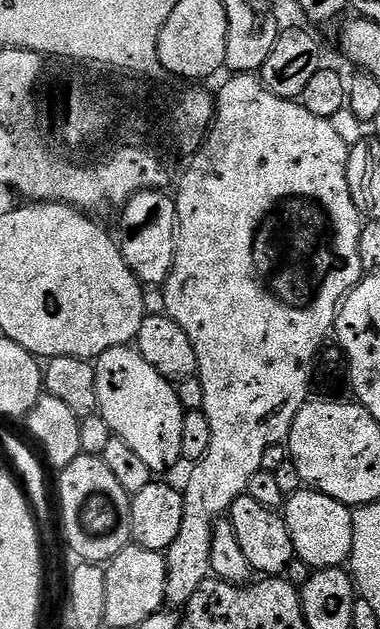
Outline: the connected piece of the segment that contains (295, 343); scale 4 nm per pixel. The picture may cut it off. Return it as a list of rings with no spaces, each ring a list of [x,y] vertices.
[[[236,73],[228,79],[220,87],[220,96],[215,96],[216,113],[212,116],[212,126],[207,135],[204,136],[203,143],[200,144],[198,150],[191,156],[192,159],[188,163],[188,168],[184,171],[184,176],[180,179],[180,188],[174,191],[176,200],[176,256],[174,257],[174,265],[168,274],[168,280],[162,284],[164,292],[164,300],[166,301],[166,314],[173,319],[178,325],[182,325],[182,333],[186,333],[186,337],[190,337],[190,345],[194,345],[194,357],[198,357],[198,365],[196,370],[198,378],[202,385],[202,393],[204,394],[204,416],[206,421],[210,421],[210,449],[201,457],[195,464],[196,467],[192,471],[192,476],[188,479],[188,484],[182,487],[184,499],[184,512],[182,513],[182,525],[178,532],[178,537],[174,538],[172,544],[166,550],[166,558],[168,561],[168,576],[166,577],[166,595],[164,602],[169,608],[182,609],[190,601],[190,597],[194,597],[194,593],[198,593],[198,585],[202,585],[212,575],[212,566],[210,565],[210,553],[212,552],[212,528],[217,521],[223,520],[225,516],[231,512],[234,501],[239,495],[245,494],[250,485],[250,477],[254,477],[254,473],[261,471],[262,457],[266,454],[266,449],[271,446],[278,446],[287,440],[290,429],[294,425],[294,417],[298,417],[298,413],[304,408],[305,403],[309,402],[308,386],[312,383],[312,375],[314,379],[314,364],[317,362],[316,354],[320,351],[320,346],[333,334],[336,326],[336,313],[341,303],[348,296],[348,293],[359,285],[364,270],[362,269],[362,260],[358,258],[358,237],[362,226],[362,216],[358,208],[354,205],[354,197],[350,197],[350,185],[348,184],[348,153],[349,147],[346,141],[342,141],[342,137],[338,137],[338,133],[334,130],[334,125],[331,119],[323,119],[322,117],[314,117],[314,113],[310,113],[310,109],[306,109],[299,101],[295,99],[283,99],[274,93],[270,93],[270,89],[264,83],[264,80],[252,73]]]

